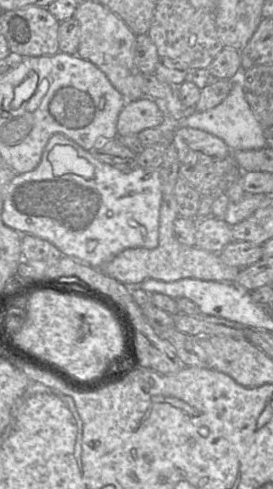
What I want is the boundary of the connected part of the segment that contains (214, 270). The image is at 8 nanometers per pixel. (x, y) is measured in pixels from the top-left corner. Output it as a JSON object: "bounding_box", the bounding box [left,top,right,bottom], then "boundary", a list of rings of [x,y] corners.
{"bounding_box":[100,143,241,287],"boundary":[[[169,143],[163,163],[158,170],[162,191],[158,246],[154,249],[131,248],[122,251],[100,268],[109,277],[129,287],[138,286],[146,279],[173,282],[184,278],[193,278],[206,281],[235,282],[241,269],[225,264],[219,257],[219,253],[208,252],[197,246],[184,246],[175,237],[174,221],[179,216],[174,187],[179,177],[179,168],[177,150],[172,143]]]}

